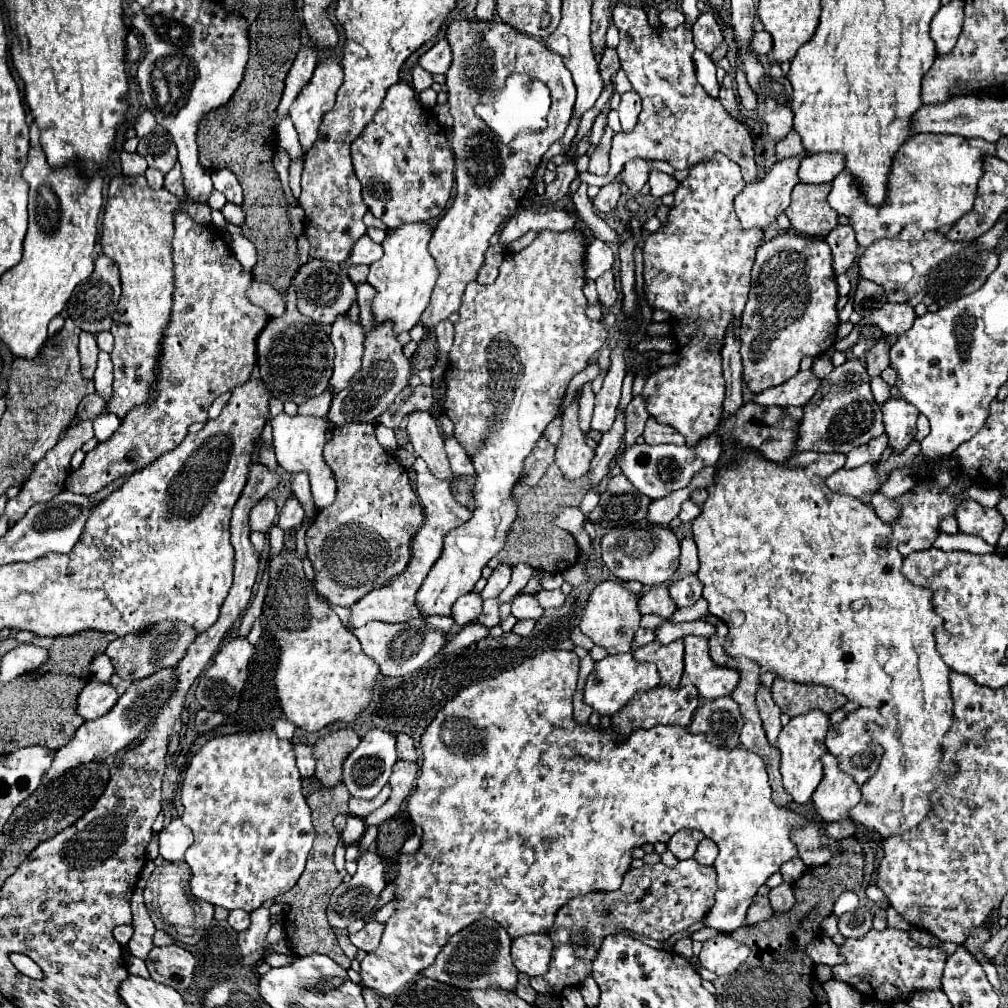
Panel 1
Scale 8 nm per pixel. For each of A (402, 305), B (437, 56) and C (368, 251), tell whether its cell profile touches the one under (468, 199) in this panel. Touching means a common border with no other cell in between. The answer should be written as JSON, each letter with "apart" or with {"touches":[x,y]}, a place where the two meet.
{"A":{"touches":[437,275]},"B":{"touches":[451,54]},"C":"apart"}

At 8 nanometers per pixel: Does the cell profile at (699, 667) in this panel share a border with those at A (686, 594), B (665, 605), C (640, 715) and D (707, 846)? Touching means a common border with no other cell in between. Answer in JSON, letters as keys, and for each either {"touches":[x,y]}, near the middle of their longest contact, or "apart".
{"A":"apart","B":"apart","C":{"touches":[695,688]},"D":"apart"}

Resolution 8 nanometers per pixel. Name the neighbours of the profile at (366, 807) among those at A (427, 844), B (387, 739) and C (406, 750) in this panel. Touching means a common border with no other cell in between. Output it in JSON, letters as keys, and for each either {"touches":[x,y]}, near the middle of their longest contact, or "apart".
{"A":"apart","B":{"touches":[371,797]},"C":"apart"}

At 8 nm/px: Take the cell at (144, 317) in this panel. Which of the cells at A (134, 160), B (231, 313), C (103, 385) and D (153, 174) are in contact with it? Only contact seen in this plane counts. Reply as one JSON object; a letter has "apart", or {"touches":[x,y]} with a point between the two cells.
{"A":{"touches":[131,175]},"B":{"touches":[167,317]},"C":{"touches":[112,382]},"D":{"touches":[149,185]}}

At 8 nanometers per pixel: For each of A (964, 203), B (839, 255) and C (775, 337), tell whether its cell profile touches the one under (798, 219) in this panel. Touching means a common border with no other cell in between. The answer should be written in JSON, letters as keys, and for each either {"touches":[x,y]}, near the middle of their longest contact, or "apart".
{"A":{"touches":[828,202]},"B":{"touches":[830,230]},"C":{"touches":[807,235]}}

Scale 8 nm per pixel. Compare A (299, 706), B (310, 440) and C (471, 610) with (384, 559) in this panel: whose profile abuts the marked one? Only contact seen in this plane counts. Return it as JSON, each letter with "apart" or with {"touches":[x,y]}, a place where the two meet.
{"A":{"touches":[319,595]},"B":{"touches":[331,474]},"C":"apart"}

